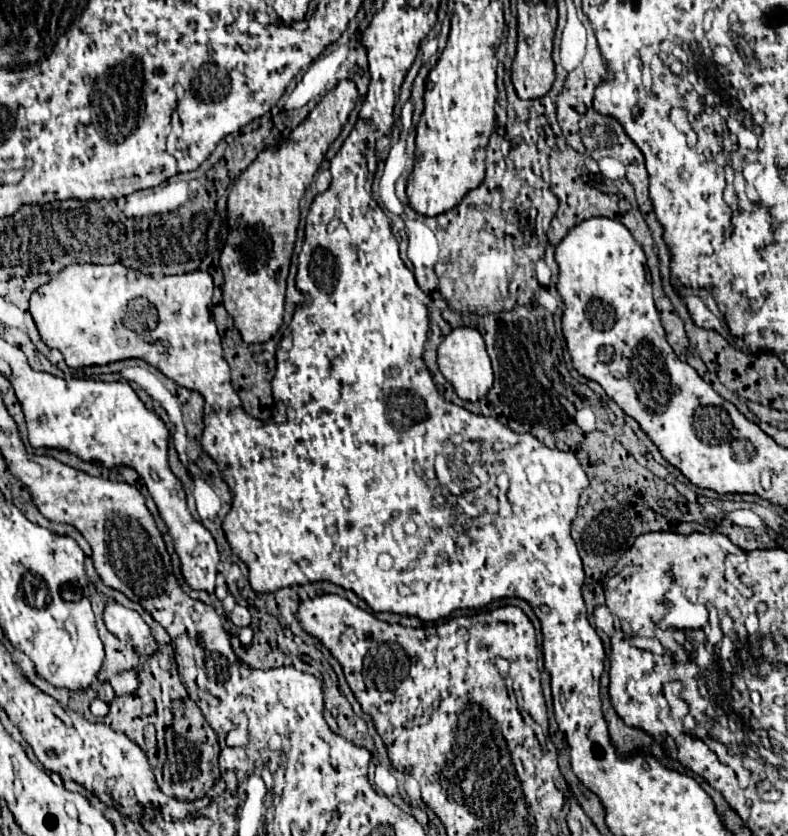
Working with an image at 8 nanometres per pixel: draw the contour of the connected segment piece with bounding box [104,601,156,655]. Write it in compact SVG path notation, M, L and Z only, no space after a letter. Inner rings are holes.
M110 601L104 607L104 623L112 635L129 641L138 653L152 655L156 651L152 631L138 611L126 609L124 605Z

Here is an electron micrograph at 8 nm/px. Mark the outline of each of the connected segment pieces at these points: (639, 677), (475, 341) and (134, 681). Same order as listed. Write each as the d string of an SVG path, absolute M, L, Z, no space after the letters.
M616 627L616 635L612 637L612 657L610 657L610 701L616 713L624 719L626 725L644 729L652 737L672 735L672 729L680 729L682 723L674 721L670 705L662 693L664 683L670 679L672 659L666 655L650 653L644 649L636 649L628 643L628 637L622 635L620 627Z
M456 327L444 337L444 341L438 345L438 369L446 377L446 381L452 383L458 397L464 401L482 399L494 381L490 357L486 353L482 335L472 327Z
M135 670L122 671L118 675L114 675L110 679L110 685L114 687L116 695L130 695L134 693L138 687L140 687L140 679L138 679L138 673Z

